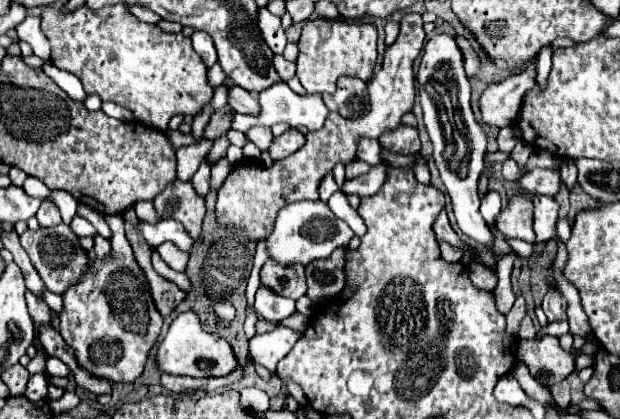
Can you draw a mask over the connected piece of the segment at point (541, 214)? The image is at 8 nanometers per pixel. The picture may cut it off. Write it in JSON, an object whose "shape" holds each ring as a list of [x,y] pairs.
{"shape":[[[533,196],[534,223],[536,234],[535,243],[545,243],[547,239],[555,237],[555,221],[557,221],[557,209],[559,205],[550,196]]]}

